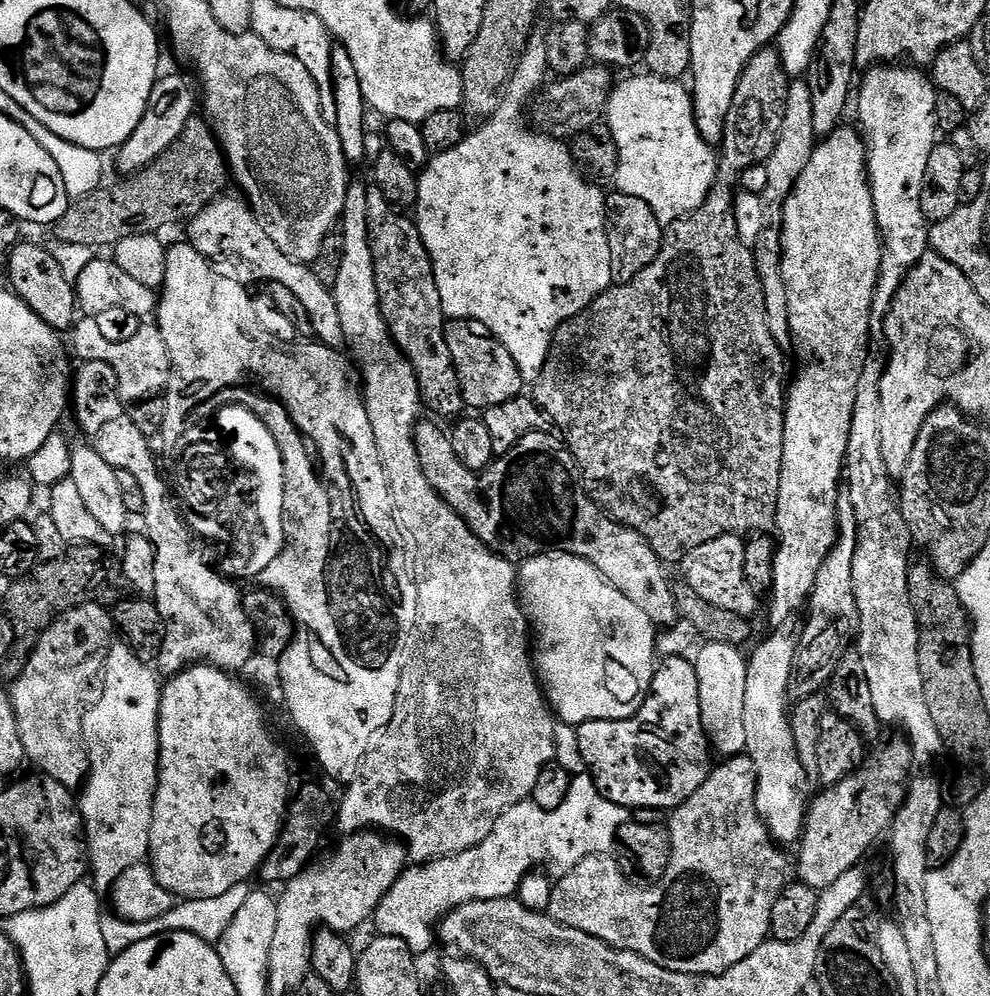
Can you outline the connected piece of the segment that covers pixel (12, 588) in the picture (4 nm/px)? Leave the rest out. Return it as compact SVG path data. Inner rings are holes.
M82 544L72 546L65 551L63 556L57 560L49 560L35 574L31 576L21 576L13 579L8 588L8 597L4 604L8 607L6 616L11 621L12 627L21 633L28 634L33 630L43 630L56 619L76 607L77 604L87 601L90 604L101 606L115 606L122 599L125 591L126 581L124 578L124 566L119 555L111 556L108 548L97 548L95 544Z

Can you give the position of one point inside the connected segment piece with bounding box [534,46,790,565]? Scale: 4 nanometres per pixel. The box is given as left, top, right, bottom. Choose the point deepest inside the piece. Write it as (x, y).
(675, 378)

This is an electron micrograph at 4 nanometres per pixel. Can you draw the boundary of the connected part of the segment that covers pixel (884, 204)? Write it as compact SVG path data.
M873 66L863 73L864 81L859 81L860 105L856 112L860 115L859 127L866 141L868 158L868 184L872 187L872 201L876 225L880 227L880 238L884 246L880 273L876 278L876 289L872 299L872 316L870 328L880 334L884 330L884 319L888 317L890 306L902 286L902 282L918 261L930 248L930 221L922 214L920 195L922 182L926 182L926 162L938 143L936 126L936 98L938 89L927 71L912 70L907 72L904 66Z

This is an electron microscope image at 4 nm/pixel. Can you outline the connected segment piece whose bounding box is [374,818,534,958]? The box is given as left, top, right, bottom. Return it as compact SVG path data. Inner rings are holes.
M512 818L497 820L492 833L470 850L459 852L457 856L430 860L427 864L405 867L376 910L375 923L384 924L378 929L379 935L402 938L402 942L410 946L413 956L423 958L431 950L432 940L434 944L434 927L448 912L466 902L515 897L524 877L533 871L534 864L528 860L516 860L511 852L508 835L515 830L516 824L508 819Z

